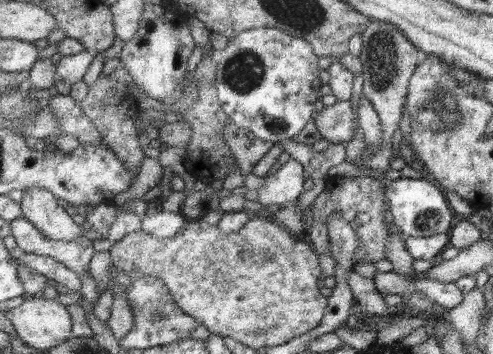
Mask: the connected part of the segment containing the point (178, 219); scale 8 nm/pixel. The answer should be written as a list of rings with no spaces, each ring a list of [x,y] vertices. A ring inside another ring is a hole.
[[[159,207],[150,209],[142,218],[141,229],[158,239],[174,237],[185,226],[187,217],[180,211],[166,212]]]

